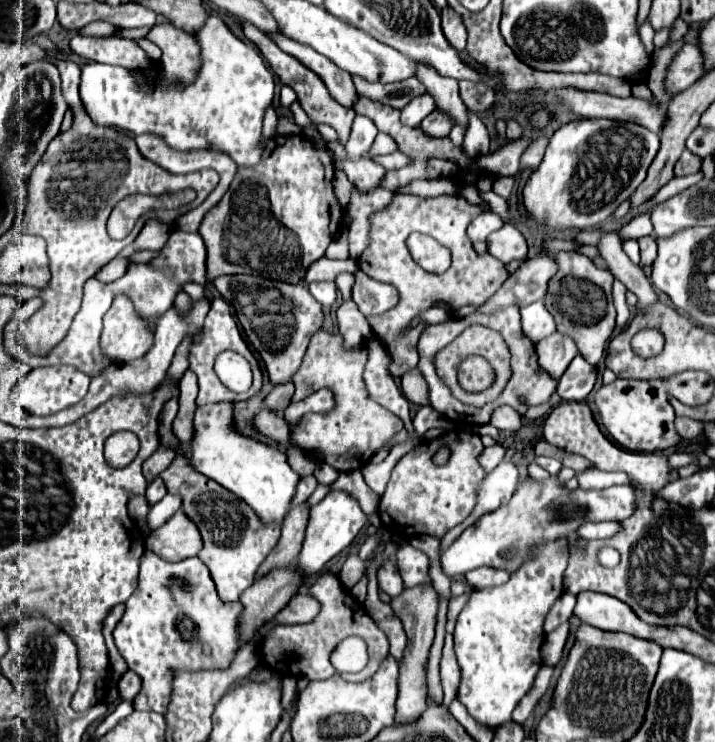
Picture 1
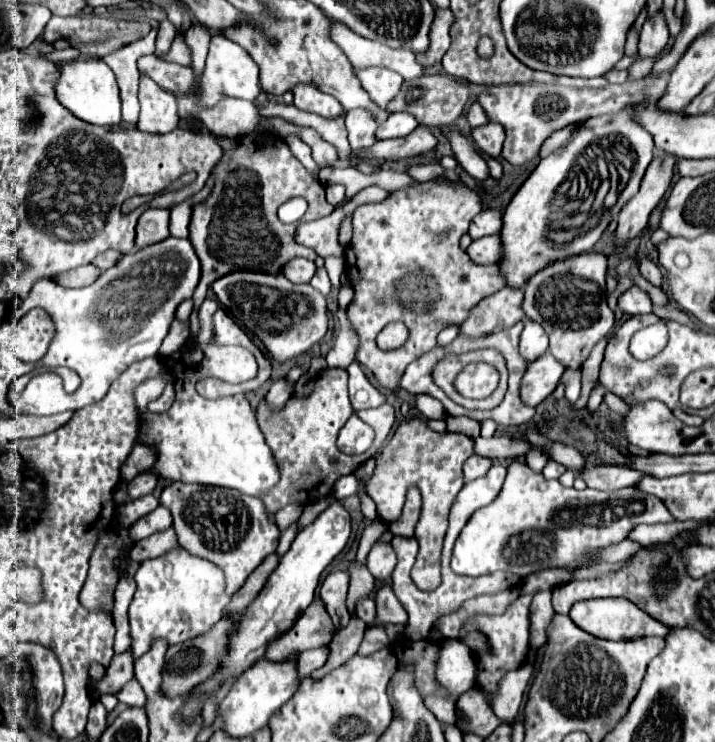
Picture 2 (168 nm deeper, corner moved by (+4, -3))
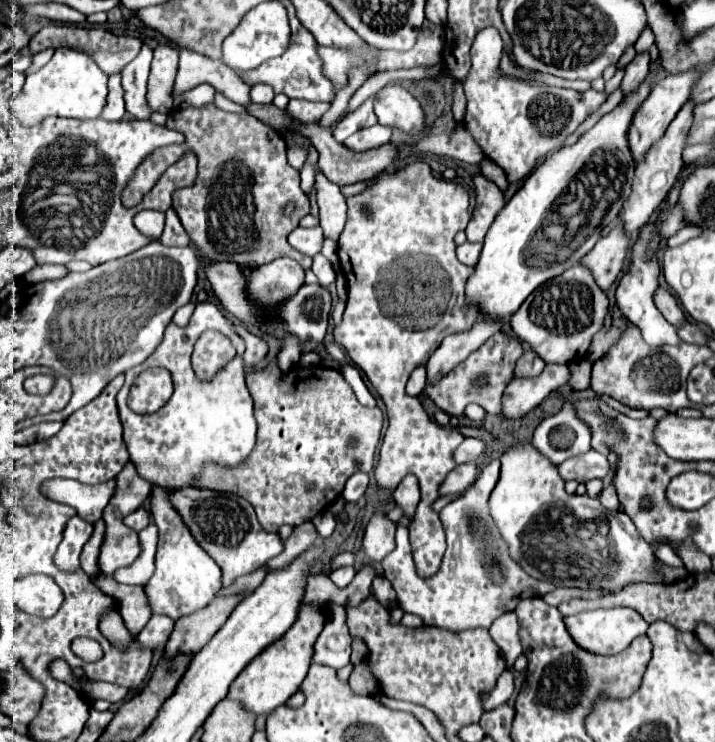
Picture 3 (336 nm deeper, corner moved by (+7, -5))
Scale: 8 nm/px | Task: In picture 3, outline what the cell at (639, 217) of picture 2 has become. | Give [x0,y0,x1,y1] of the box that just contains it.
[582,223,630,291]

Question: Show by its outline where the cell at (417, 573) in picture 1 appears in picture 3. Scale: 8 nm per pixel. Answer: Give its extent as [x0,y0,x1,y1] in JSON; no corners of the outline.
[380,459,554,631]

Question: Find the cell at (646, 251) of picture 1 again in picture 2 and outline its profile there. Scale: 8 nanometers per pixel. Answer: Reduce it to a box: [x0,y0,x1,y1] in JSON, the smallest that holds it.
[637,255,663,287]

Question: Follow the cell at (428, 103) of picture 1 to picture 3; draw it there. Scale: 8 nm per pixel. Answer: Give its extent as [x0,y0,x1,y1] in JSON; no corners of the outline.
[344,125,392,153]

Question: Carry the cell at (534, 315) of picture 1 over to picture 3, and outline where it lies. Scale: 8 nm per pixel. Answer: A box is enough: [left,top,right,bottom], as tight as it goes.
[514,349,546,377]

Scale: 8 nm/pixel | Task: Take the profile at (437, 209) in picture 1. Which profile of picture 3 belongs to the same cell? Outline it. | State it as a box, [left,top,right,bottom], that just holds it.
[334,161,476,577]

